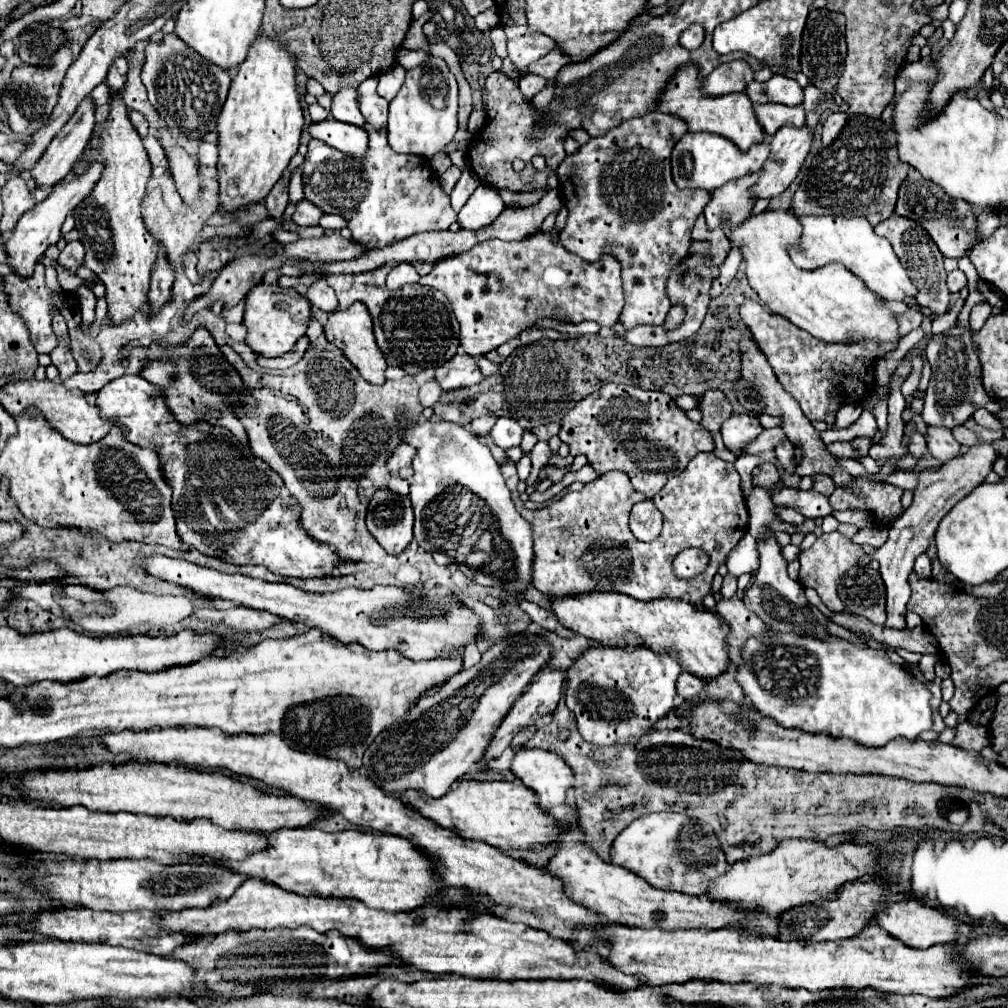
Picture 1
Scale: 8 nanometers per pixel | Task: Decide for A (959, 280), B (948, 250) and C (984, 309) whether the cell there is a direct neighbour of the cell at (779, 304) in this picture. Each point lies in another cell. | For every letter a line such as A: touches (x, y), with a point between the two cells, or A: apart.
A: apart
B: apart
C: apart

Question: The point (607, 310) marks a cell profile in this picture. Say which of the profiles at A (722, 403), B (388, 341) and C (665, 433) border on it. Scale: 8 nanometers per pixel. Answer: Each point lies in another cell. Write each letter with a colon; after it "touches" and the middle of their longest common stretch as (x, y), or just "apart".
A: apart
B: touches (450, 305)
C: apart

